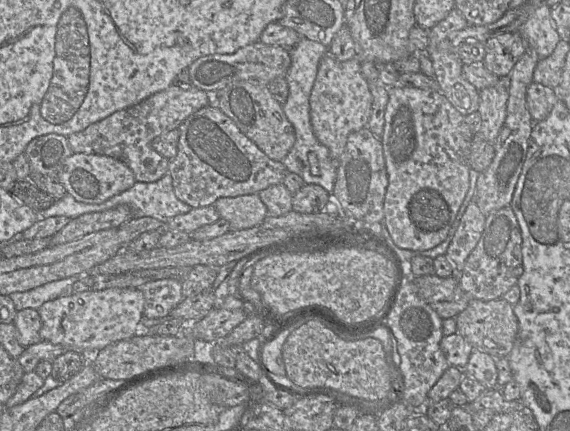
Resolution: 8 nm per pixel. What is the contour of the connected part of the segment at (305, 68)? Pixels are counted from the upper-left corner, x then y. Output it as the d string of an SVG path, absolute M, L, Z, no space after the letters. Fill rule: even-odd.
M302 38L290 52L291 65L287 71L285 79L289 87L289 95L287 101L282 105L283 111L287 119L291 122L295 130L295 143L289 153L283 160L283 164L286 166L289 172L300 175L305 184L317 184L323 187L328 193L332 194L334 191L337 169L339 161L335 161L326 146L321 144L314 135L311 120L310 120L310 94L313 88L318 67L321 59L329 51L329 47L326 47L320 42L310 40L308 38ZM314 152L318 159L318 168L320 170L319 175L313 175L311 173L311 166L308 160L308 154Z

